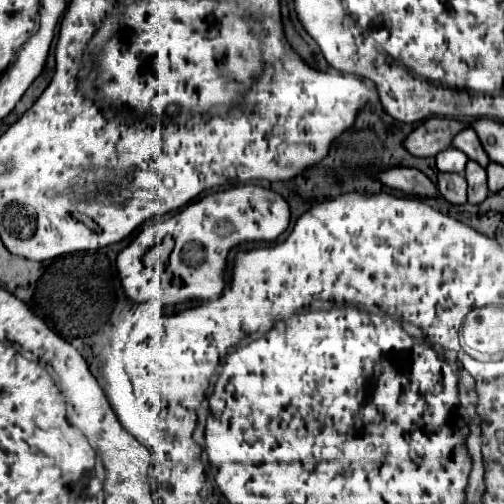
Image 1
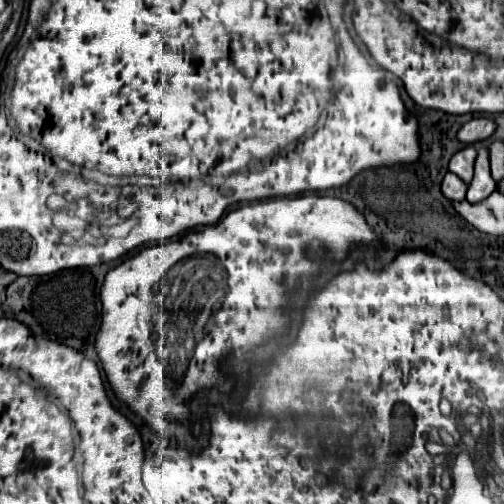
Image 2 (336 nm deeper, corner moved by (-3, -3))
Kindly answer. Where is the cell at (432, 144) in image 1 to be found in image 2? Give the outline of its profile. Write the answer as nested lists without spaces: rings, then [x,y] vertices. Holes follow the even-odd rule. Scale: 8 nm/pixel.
[[[473,118],[467,124],[463,124],[463,128],[457,132],[457,140],[463,144],[473,144],[477,140],[485,140],[493,134],[495,130],[495,122],[487,120],[487,118]]]

